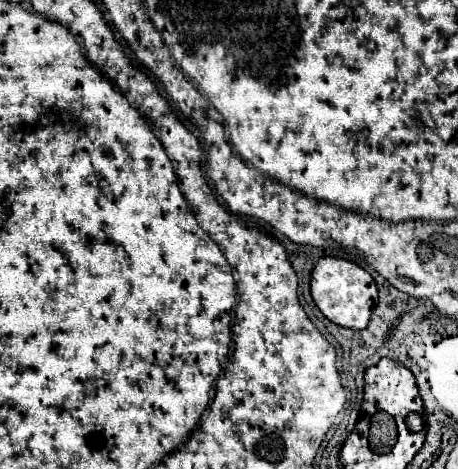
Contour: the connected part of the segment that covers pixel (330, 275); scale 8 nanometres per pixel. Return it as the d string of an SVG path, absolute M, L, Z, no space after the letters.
M324 256L318 260L310 278L310 292L314 304L330 322L352 330L364 330L368 326L372 306L374 306L372 298L378 298L374 278L364 268L360 268L354 262L332 258L332 256Z

